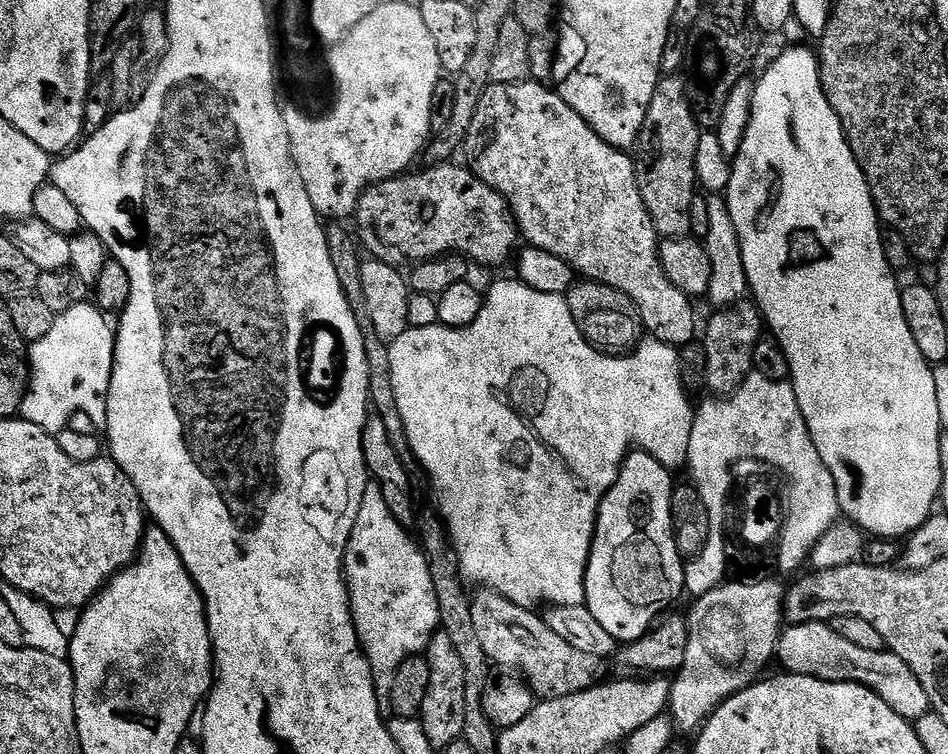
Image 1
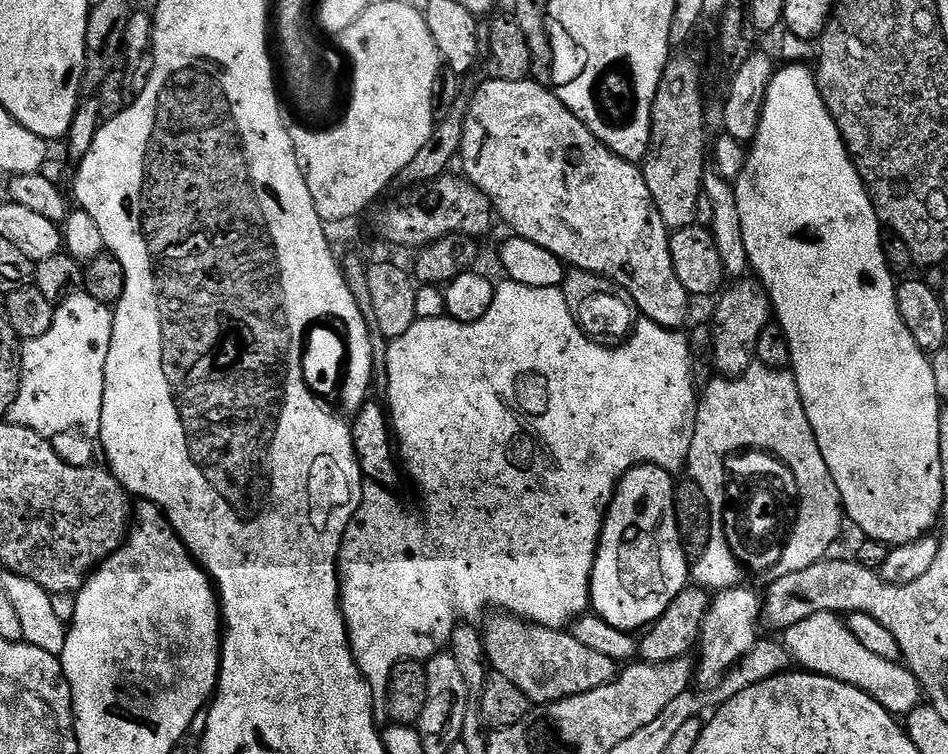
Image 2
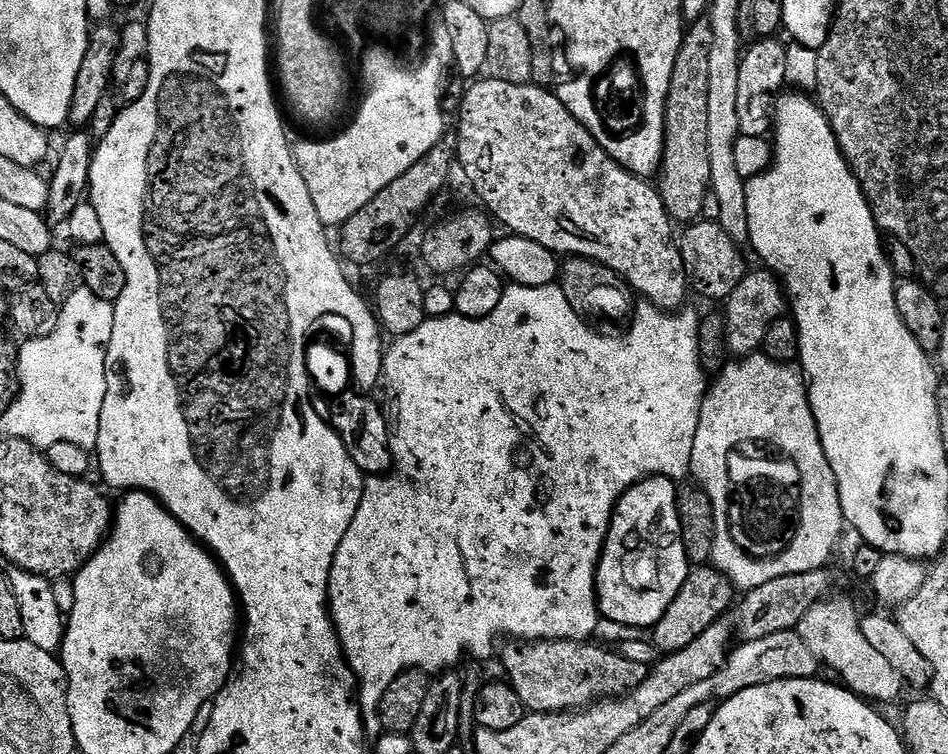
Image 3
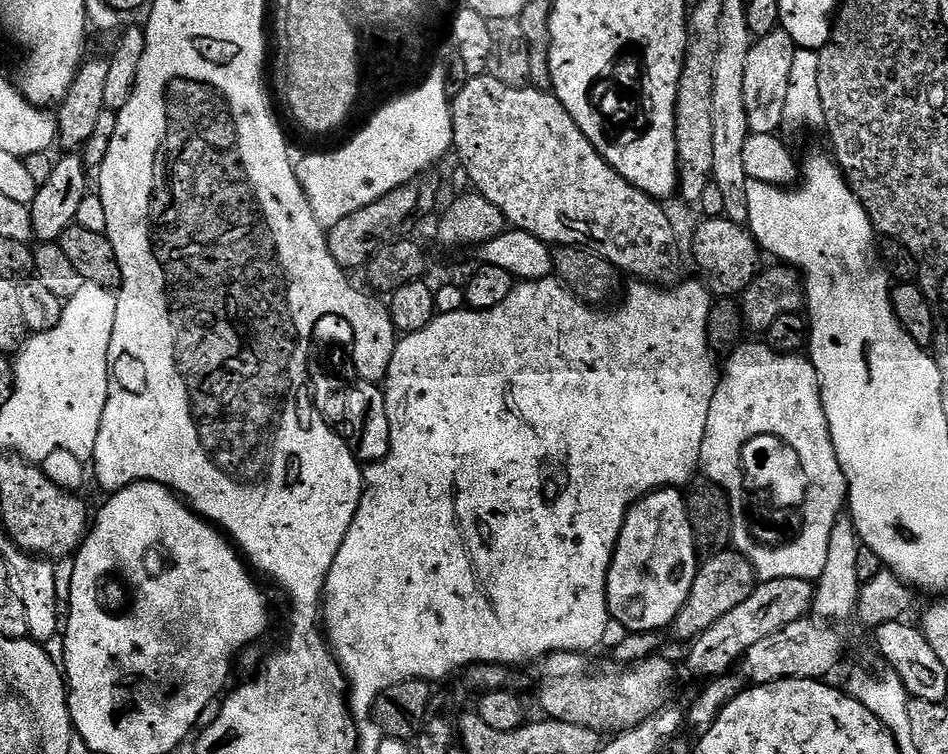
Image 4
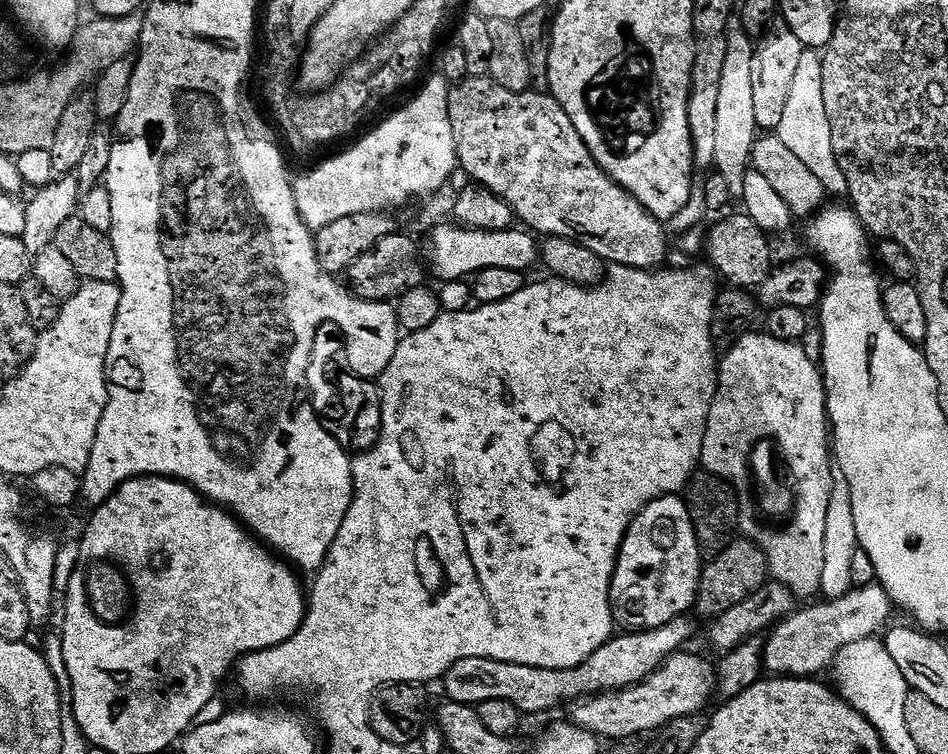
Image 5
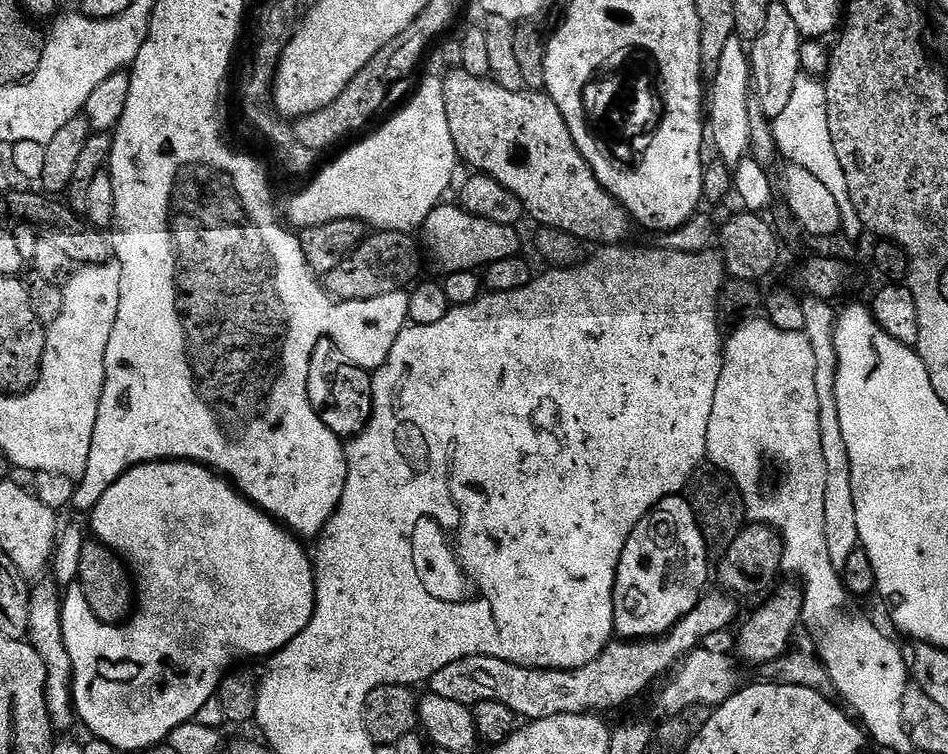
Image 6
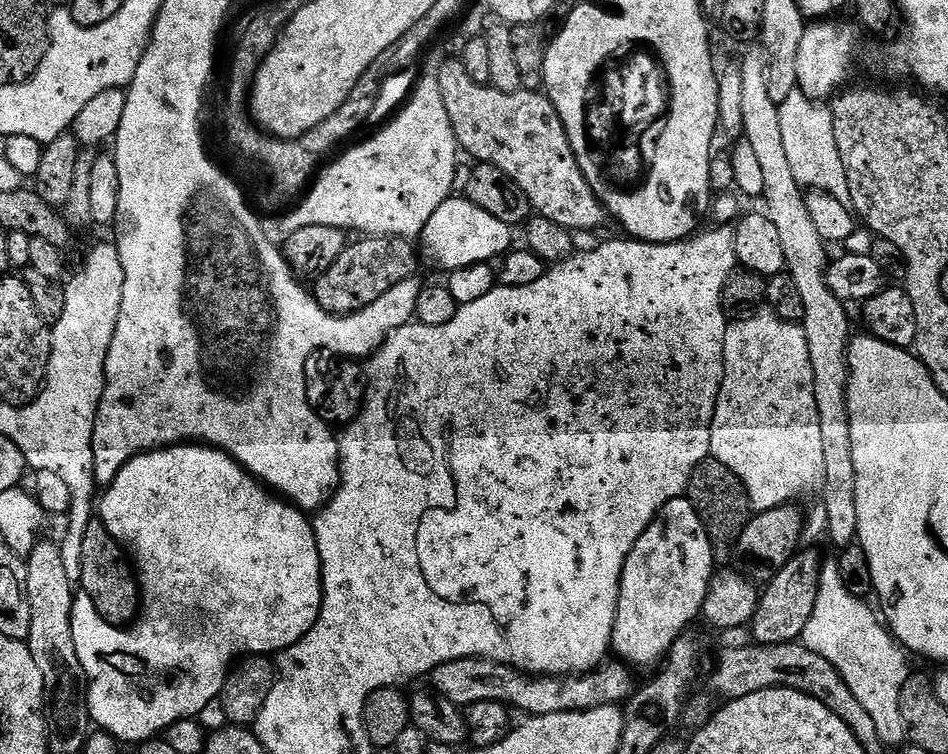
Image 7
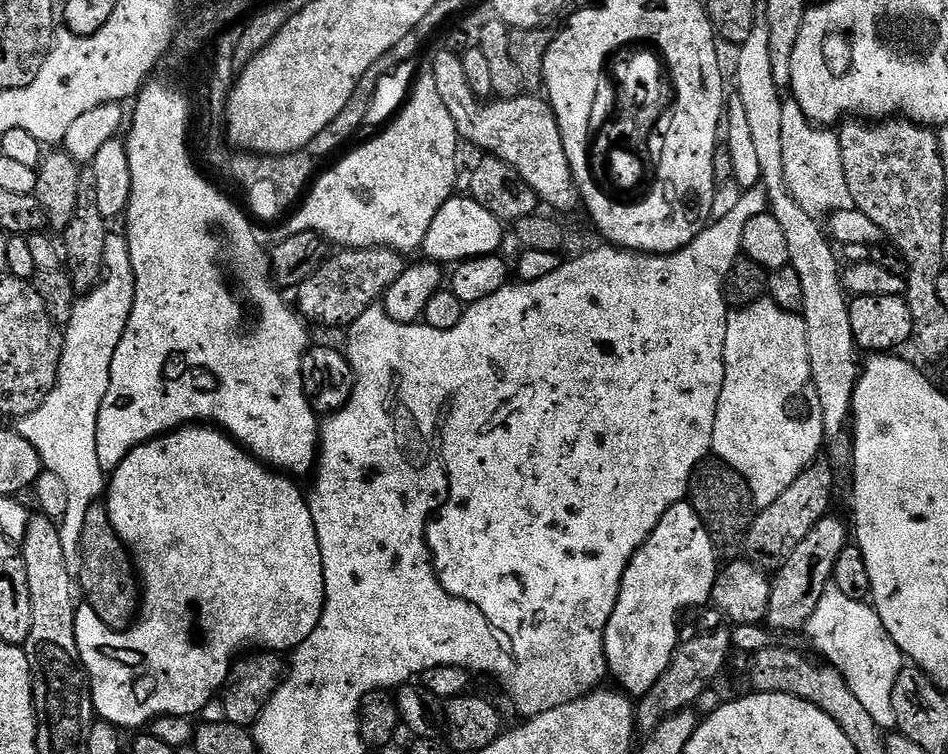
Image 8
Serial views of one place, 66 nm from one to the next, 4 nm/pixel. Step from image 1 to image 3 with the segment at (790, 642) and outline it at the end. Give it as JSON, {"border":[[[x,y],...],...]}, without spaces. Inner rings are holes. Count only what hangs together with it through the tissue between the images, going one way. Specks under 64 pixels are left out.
{"border":[[[835,596],[810,606],[810,610],[806,610],[806,618],[798,622],[795,632],[825,669],[833,668],[841,676],[843,687],[869,702],[898,699],[900,691],[906,688],[904,679],[896,673],[894,666],[890,666],[890,662],[886,662],[886,658],[882,658],[882,654],[878,654],[878,650],[874,650],[874,646],[870,646],[870,642],[866,642],[860,629],[861,613],[856,612],[846,597]]]}

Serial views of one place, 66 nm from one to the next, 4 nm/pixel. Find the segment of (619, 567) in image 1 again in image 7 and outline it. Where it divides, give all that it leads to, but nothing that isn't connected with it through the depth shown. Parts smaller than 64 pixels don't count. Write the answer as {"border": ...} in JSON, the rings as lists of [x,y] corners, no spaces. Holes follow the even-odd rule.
{"border":[[[688,499],[672,500],[656,513],[652,525],[644,531],[642,538],[638,538],[638,542],[634,542],[622,570],[611,647],[619,659],[637,669],[648,668],[651,664],[659,665],[665,659],[675,640],[689,631],[688,623],[703,613],[704,599],[714,575],[712,555],[714,549],[708,532]]]}

